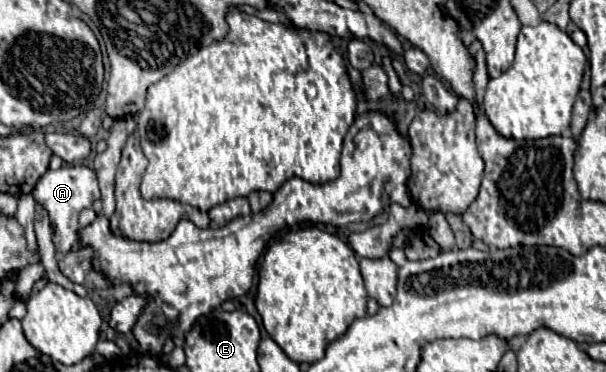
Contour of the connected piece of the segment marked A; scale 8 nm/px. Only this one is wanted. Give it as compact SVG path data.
M61 166L59 170L47 170L39 180L37 202L49 212L53 226L53 244L59 252L67 254L79 242L79 214L85 208L91 208L93 200L101 198L95 172L87 166Z

